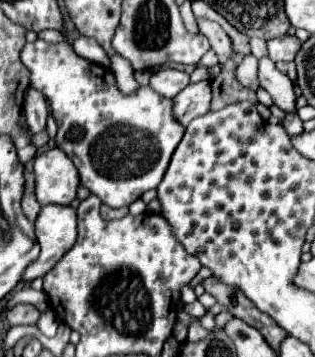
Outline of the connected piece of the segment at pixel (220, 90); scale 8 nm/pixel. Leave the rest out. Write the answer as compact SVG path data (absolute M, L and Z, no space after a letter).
M230 60L230 62L224 64L222 74L216 80L212 80L212 104L210 104L210 110L218 110L218 108L224 108L226 104L234 104L234 102L242 102L242 100L254 102L264 120L270 118L270 110L266 106L258 104L256 92L242 86L234 78L234 60Z

